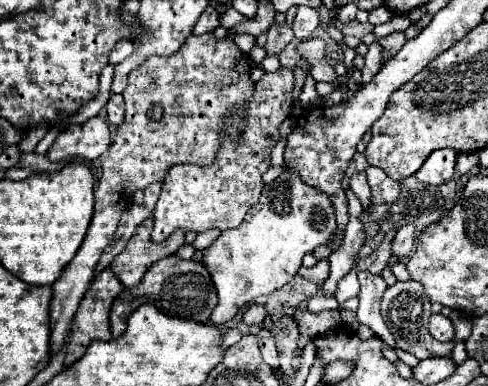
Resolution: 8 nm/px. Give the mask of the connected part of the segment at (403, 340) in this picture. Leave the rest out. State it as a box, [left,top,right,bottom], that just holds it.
[381,280,472,360]

